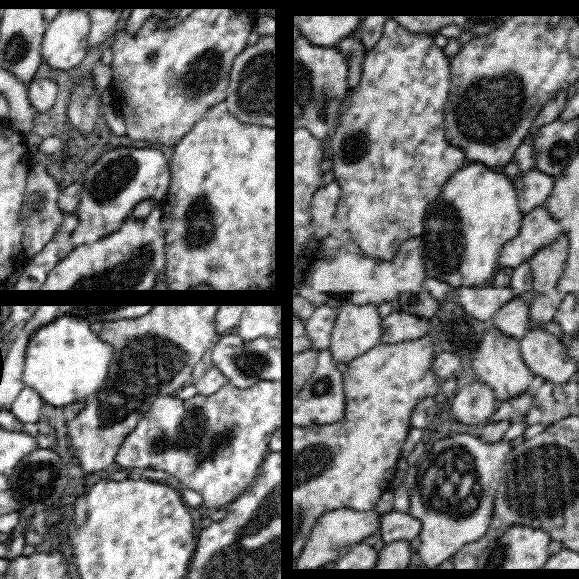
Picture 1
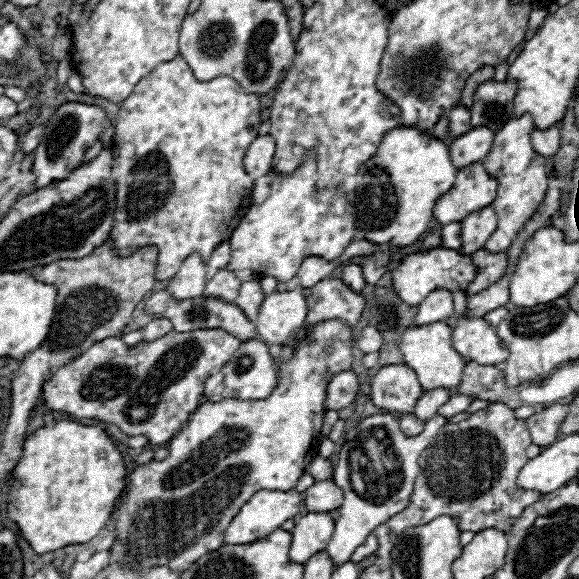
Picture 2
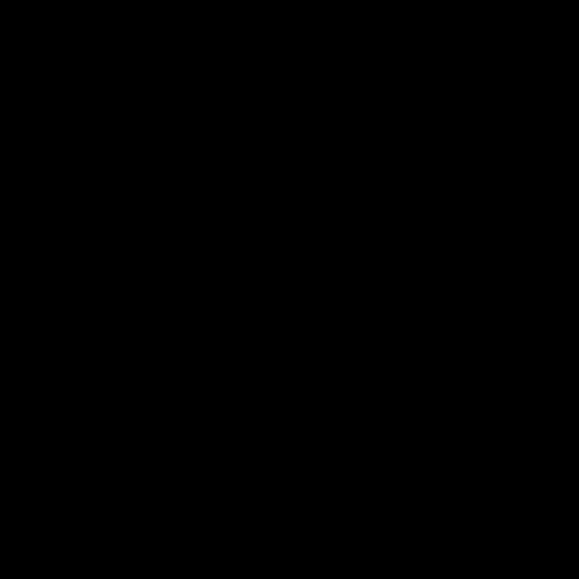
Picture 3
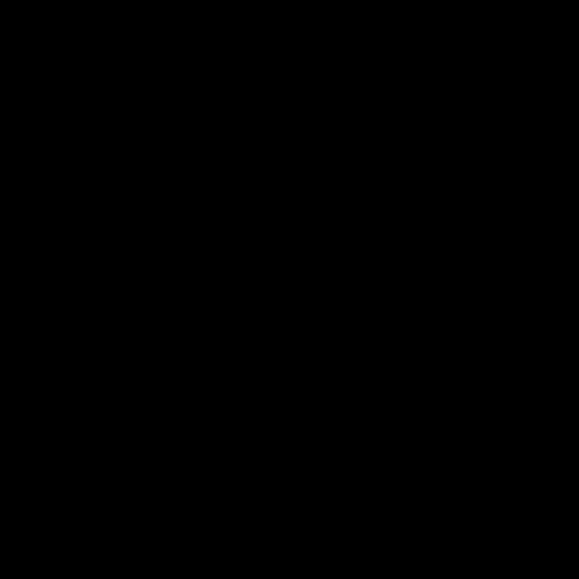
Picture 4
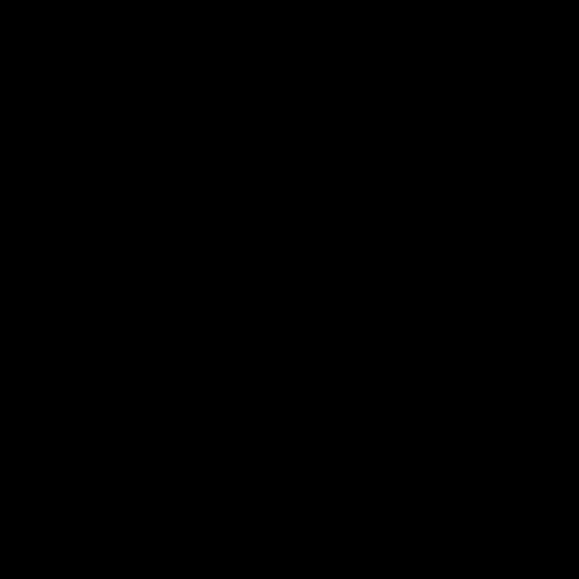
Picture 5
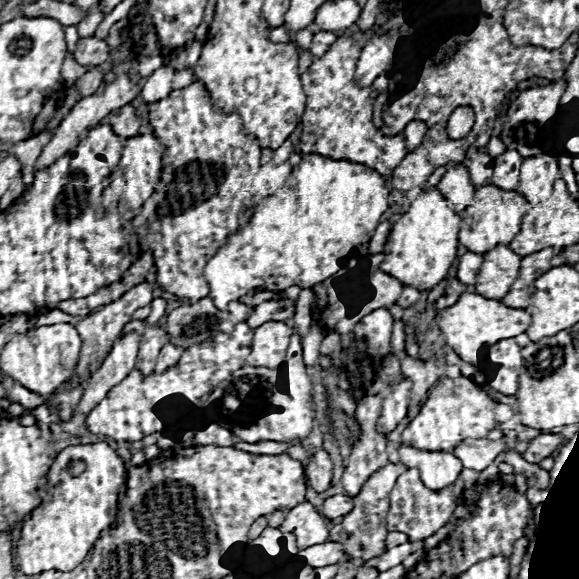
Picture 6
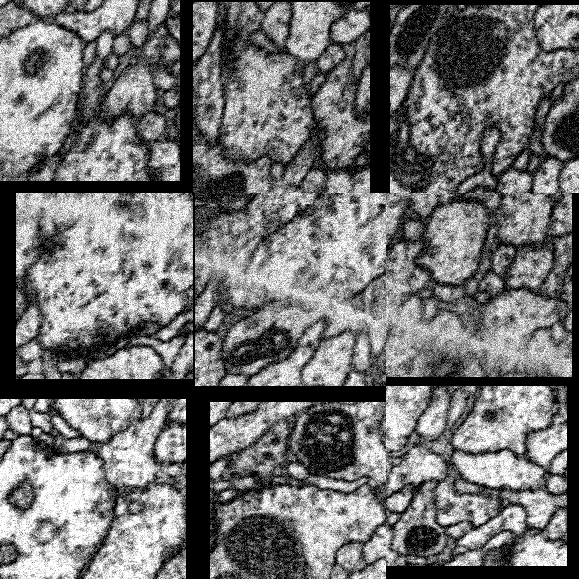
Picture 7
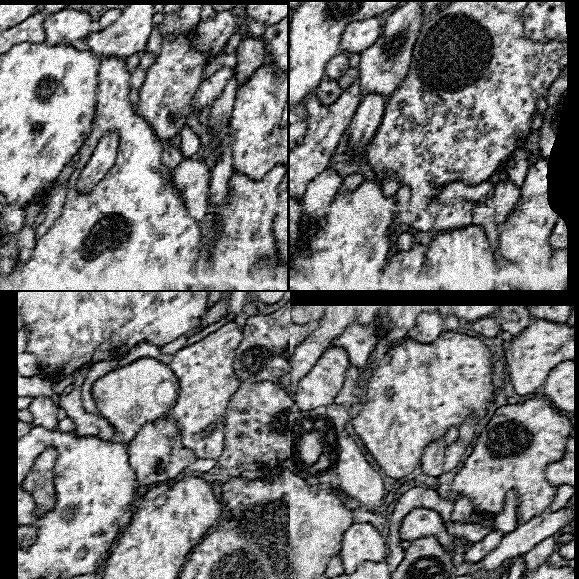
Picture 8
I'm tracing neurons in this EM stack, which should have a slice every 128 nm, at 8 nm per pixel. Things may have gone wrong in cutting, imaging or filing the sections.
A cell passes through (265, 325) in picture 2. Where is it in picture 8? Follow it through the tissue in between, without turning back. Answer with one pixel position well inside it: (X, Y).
(321, 388)

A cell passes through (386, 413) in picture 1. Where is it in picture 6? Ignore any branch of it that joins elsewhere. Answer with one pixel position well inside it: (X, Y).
(161, 549)

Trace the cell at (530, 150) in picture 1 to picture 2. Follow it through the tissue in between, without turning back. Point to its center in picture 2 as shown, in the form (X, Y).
(460, 122)

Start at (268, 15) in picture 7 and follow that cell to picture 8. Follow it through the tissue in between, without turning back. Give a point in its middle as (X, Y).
(281, 39)

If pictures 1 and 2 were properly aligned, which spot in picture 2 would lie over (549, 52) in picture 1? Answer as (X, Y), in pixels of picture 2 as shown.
(483, 10)

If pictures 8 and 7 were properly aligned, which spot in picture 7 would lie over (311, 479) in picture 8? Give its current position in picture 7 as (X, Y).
(333, 481)

